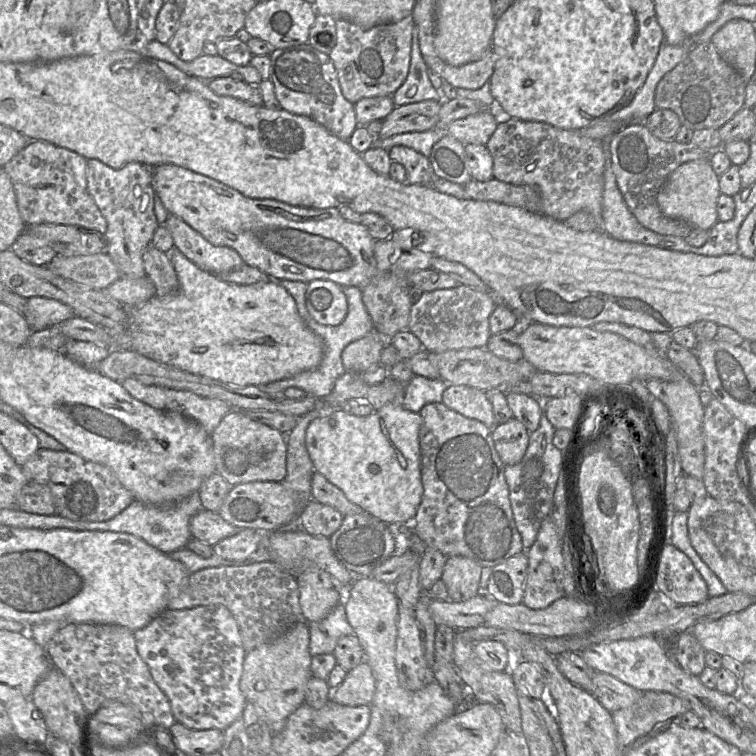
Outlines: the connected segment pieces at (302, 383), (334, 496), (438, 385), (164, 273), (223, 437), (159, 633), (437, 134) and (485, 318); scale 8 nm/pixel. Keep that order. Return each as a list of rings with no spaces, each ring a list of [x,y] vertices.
[[[277,280],[294,298],[297,310],[304,323],[315,332],[323,344],[323,357],[320,364],[311,370],[300,372],[292,377],[284,378],[259,386],[267,394],[278,391],[285,391],[289,387],[296,387],[303,390],[307,395],[316,399],[323,399],[331,393],[336,380],[347,370],[343,365],[342,353],[348,344],[361,339],[374,329],[370,315],[362,300],[361,289],[353,286],[341,287],[348,303],[348,312],[345,319],[336,326],[326,326],[317,323],[308,313],[305,305],[305,293],[307,284],[301,281]]]
[[[316,471],[311,478],[311,499],[335,508],[344,517],[365,512],[360,506],[349,501],[342,490]]]
[[[413,375],[405,386],[402,406],[412,412],[419,412],[428,403],[441,402],[442,394],[448,383],[441,378],[429,379]]]
[[[150,244],[143,253],[146,275],[156,288],[157,296],[174,293],[178,288],[178,278],[168,253],[164,253]]]
[[[231,410],[211,434],[216,472],[231,486],[257,481],[283,482],[287,474],[287,446],[284,434],[248,417],[244,411]]]
[[[214,604],[185,610],[166,609],[133,634],[137,651],[156,684],[167,696],[176,721],[194,730],[224,731],[243,716],[246,698],[240,689],[240,680],[246,651],[237,621],[225,606]]]
[[[431,129],[424,132],[409,132],[376,139],[373,146],[389,152],[394,146],[405,146],[414,149],[425,157],[429,157],[432,147],[446,134],[445,130]]]
[[[462,284],[450,289],[424,292],[421,298],[411,306],[408,329],[420,340],[423,349],[430,353],[462,348],[486,348],[491,336],[489,319],[496,305],[497,299],[491,292],[479,292]]]

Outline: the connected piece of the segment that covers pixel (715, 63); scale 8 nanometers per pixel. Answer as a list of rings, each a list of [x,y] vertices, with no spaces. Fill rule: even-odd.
[[[711,41],[693,48],[668,72],[655,91],[657,109],[675,112],[682,125],[692,130],[722,127],[744,107],[747,81],[717,52]]]

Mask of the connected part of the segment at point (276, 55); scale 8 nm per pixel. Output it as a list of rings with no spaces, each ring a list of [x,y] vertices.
[[[310,44],[274,49],[270,54],[270,79],[283,110],[309,117],[345,141],[358,127],[355,106],[344,98],[333,62]]]

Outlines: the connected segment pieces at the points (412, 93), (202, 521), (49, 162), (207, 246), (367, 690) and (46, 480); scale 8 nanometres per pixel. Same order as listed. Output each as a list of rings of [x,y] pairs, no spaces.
[[[414,30],[411,47],[411,61],[408,75],[404,83],[393,93],[392,99],[395,107],[426,100],[442,102],[441,94],[432,86],[426,66],[419,47],[418,30]]]
[[[202,510],[190,521],[191,539],[197,539],[211,547],[231,537],[240,529],[226,522],[218,513]]]
[[[30,141],[3,167],[10,177],[19,213],[26,225],[74,225],[100,235],[105,234],[107,222],[89,193],[87,160],[66,148],[45,141]]]
[[[169,214],[164,225],[170,231],[174,246],[203,270],[220,276],[244,264],[239,253],[228,246],[217,246],[181,218]]]
[[[362,661],[347,672],[343,682],[331,692],[330,699],[345,706],[370,705],[376,688],[371,667]]]
[[[39,448],[21,468],[28,482],[43,484],[50,489],[56,516],[75,521],[102,522],[115,517],[135,501],[132,493],[109,467],[68,451]]]

